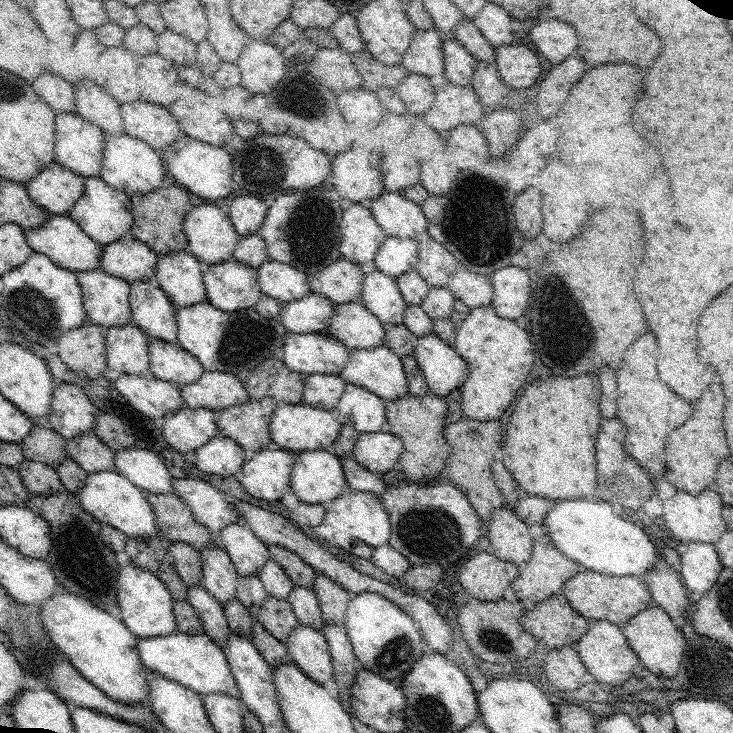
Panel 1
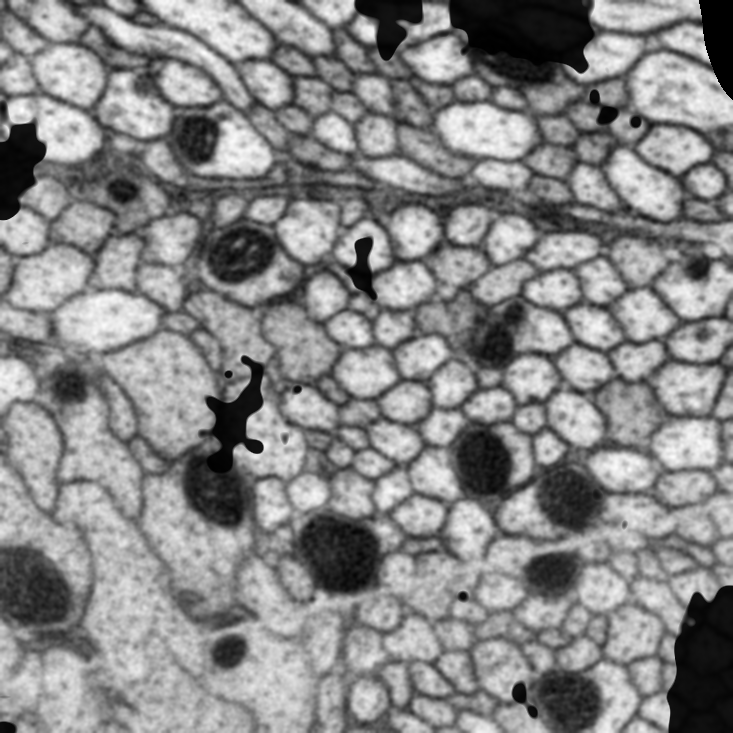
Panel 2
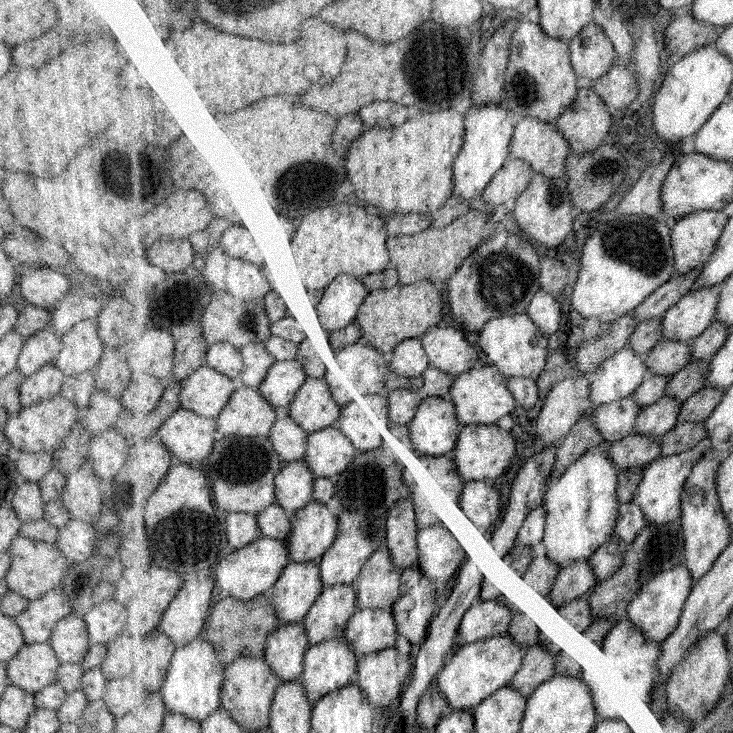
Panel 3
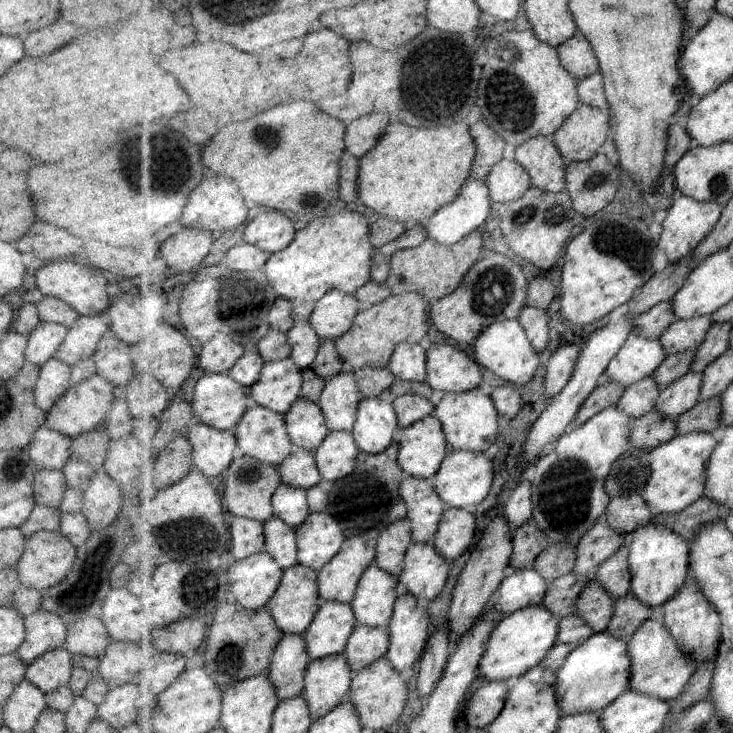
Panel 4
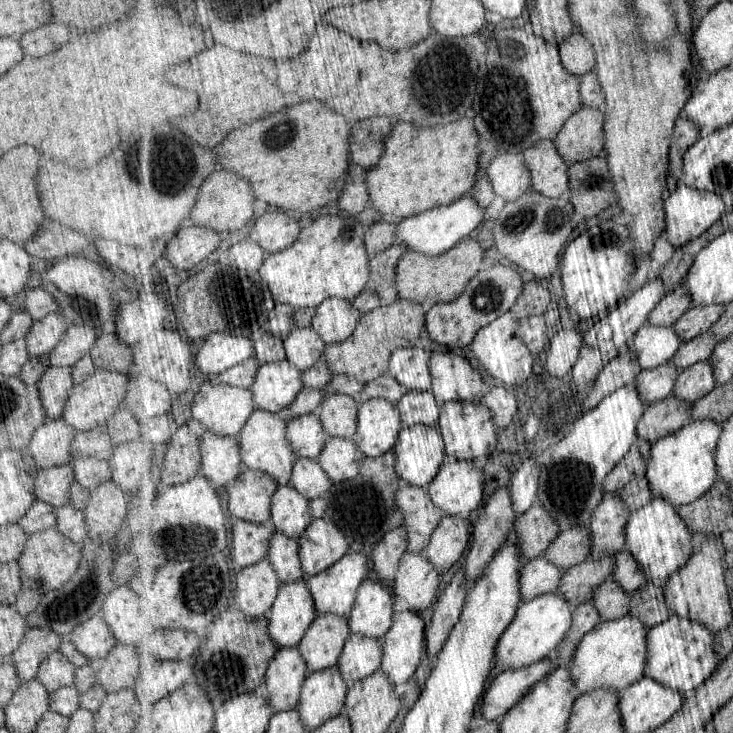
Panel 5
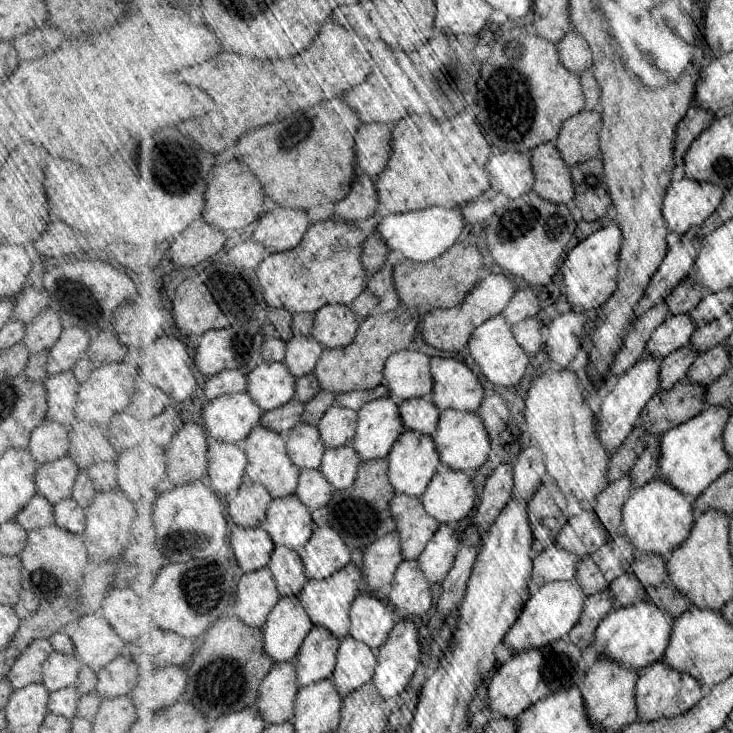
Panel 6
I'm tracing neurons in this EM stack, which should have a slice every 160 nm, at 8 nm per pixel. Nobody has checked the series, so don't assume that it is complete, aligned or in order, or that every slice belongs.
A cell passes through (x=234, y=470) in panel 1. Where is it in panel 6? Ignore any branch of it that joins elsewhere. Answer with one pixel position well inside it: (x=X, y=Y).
(x=439, y=559)

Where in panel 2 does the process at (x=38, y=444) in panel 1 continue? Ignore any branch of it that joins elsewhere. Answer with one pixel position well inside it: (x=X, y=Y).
(x=593, y=147)

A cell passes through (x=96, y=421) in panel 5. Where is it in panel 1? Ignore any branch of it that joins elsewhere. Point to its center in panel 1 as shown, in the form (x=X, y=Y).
(x=386, y=31)

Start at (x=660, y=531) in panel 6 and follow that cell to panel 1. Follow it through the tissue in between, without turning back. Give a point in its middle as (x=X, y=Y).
(x=27, y=582)

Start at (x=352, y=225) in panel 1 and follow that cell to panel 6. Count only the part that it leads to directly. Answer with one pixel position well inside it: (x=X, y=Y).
(x=269, y=463)

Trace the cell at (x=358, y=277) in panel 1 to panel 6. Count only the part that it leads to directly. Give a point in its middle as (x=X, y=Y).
(x=314, y=488)

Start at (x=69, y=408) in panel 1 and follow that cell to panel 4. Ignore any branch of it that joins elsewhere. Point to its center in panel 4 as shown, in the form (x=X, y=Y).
(x=525, y=588)

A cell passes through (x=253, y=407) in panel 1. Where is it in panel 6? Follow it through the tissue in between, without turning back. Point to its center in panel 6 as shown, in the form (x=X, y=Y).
(x=417, y=525)

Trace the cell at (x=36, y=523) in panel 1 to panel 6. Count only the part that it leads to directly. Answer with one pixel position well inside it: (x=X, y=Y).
(x=704, y=644)

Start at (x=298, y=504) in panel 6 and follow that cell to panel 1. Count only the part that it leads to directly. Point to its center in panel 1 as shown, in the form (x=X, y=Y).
(x=283, y=285)

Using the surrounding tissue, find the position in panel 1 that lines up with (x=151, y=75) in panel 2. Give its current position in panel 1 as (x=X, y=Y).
(x=420, y=725)

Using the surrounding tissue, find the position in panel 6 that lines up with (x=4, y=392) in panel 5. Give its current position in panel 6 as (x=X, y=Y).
(x=4, y=392)

